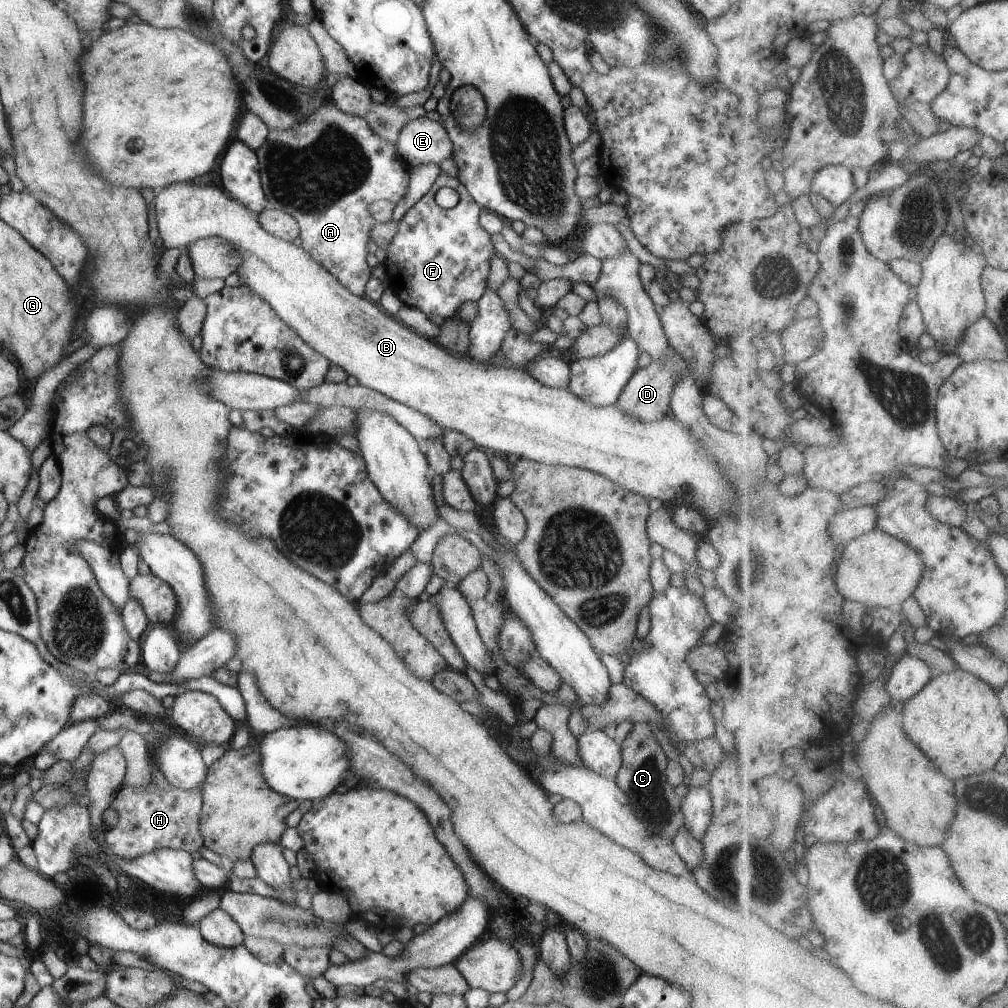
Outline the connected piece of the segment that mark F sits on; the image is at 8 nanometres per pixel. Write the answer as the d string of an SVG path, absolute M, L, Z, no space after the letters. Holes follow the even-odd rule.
M440 173L427 193L408 209L398 226L398 233L386 251L387 259L384 262L388 275L388 288L396 293L403 304L418 308L426 315L437 314L444 319L451 319L457 316L458 309L465 302L482 298L487 289L491 258L498 254L492 245L491 234L488 234L479 223L482 209L477 202L474 202L458 177L445 173ZM442 186L449 186L458 192L459 200L453 208L442 208L434 200L436 192Z

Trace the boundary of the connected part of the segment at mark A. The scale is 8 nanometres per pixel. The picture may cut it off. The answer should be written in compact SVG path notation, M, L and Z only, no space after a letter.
M327 99L308 118L294 123L288 130L269 129L266 140L255 153L268 207L292 216L299 224L298 245L352 294L365 297L366 283L373 276L373 268L366 261L368 242L370 230L376 223L370 205L382 200L397 203L409 185L409 168L397 153L395 144L376 134L363 118L343 113Z

